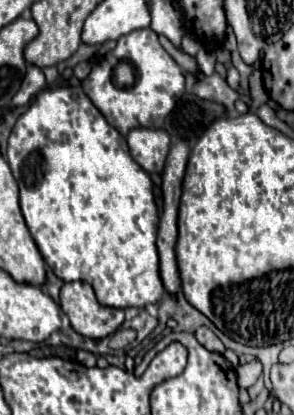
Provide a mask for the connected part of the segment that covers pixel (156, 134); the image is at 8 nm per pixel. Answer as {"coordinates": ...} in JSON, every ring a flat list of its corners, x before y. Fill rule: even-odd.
{"coordinates":[[136,128,126,136,132,158,146,170,162,174,170,150,170,136,164,130]]}

